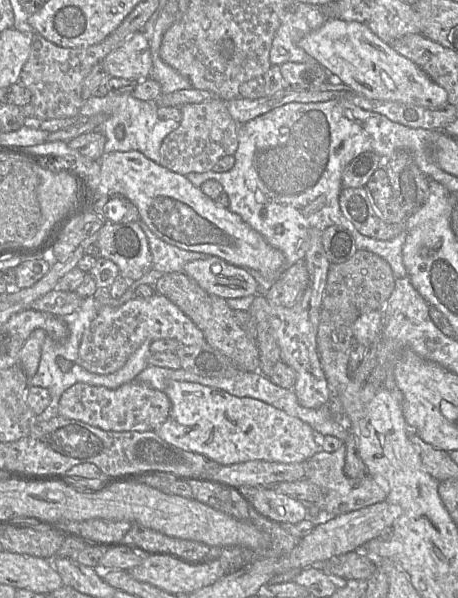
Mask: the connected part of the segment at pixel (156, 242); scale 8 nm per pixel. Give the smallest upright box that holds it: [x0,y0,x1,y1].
[139,220,211,273]

